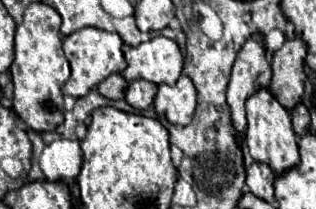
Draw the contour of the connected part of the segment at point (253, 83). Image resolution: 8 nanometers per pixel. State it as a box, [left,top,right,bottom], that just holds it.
[228,32,272,146]

